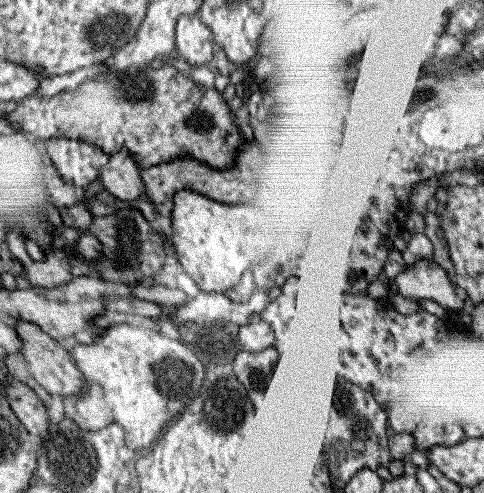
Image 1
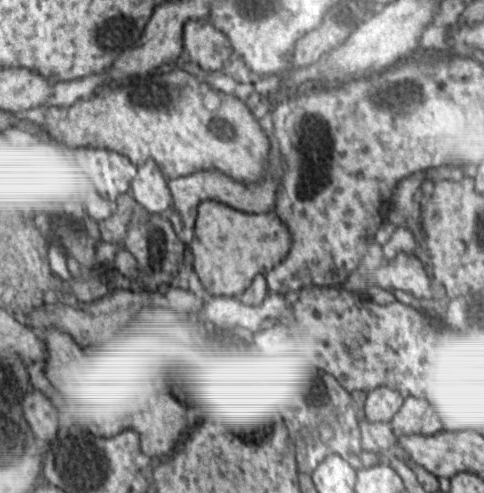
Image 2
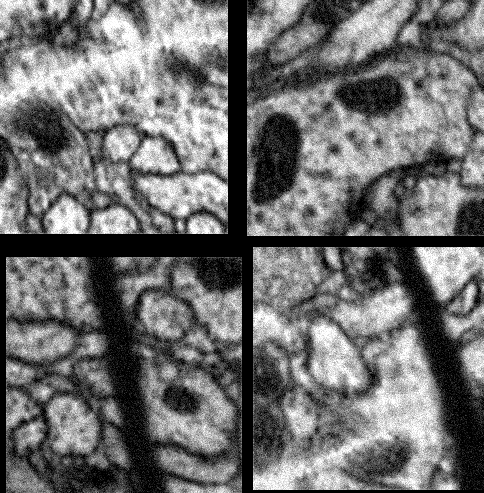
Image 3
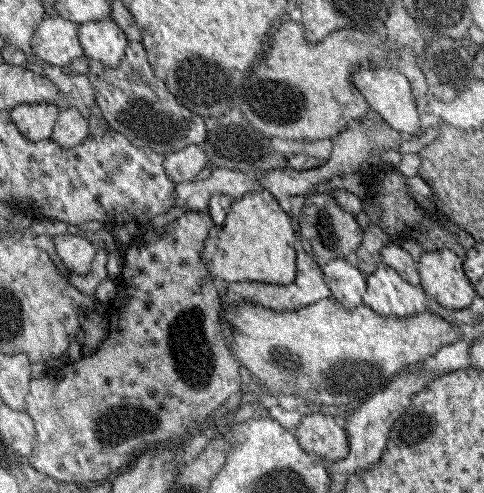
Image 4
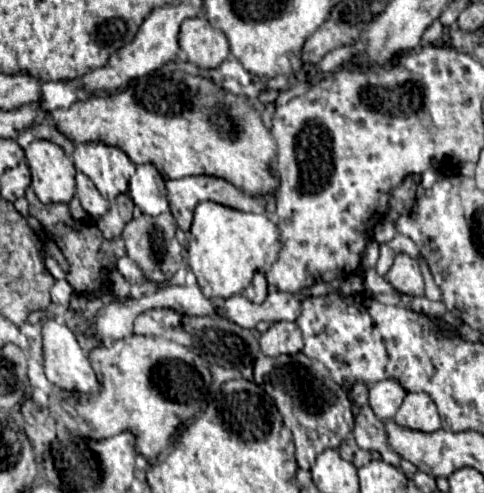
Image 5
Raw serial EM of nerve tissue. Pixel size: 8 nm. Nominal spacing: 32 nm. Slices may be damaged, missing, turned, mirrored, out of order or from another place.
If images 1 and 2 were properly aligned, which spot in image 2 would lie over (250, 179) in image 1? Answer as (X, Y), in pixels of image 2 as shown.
(273, 188)

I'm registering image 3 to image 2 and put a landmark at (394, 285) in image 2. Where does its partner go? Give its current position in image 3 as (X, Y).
(107, 38)

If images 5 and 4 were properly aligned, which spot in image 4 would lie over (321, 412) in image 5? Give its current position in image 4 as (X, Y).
(130, 101)

